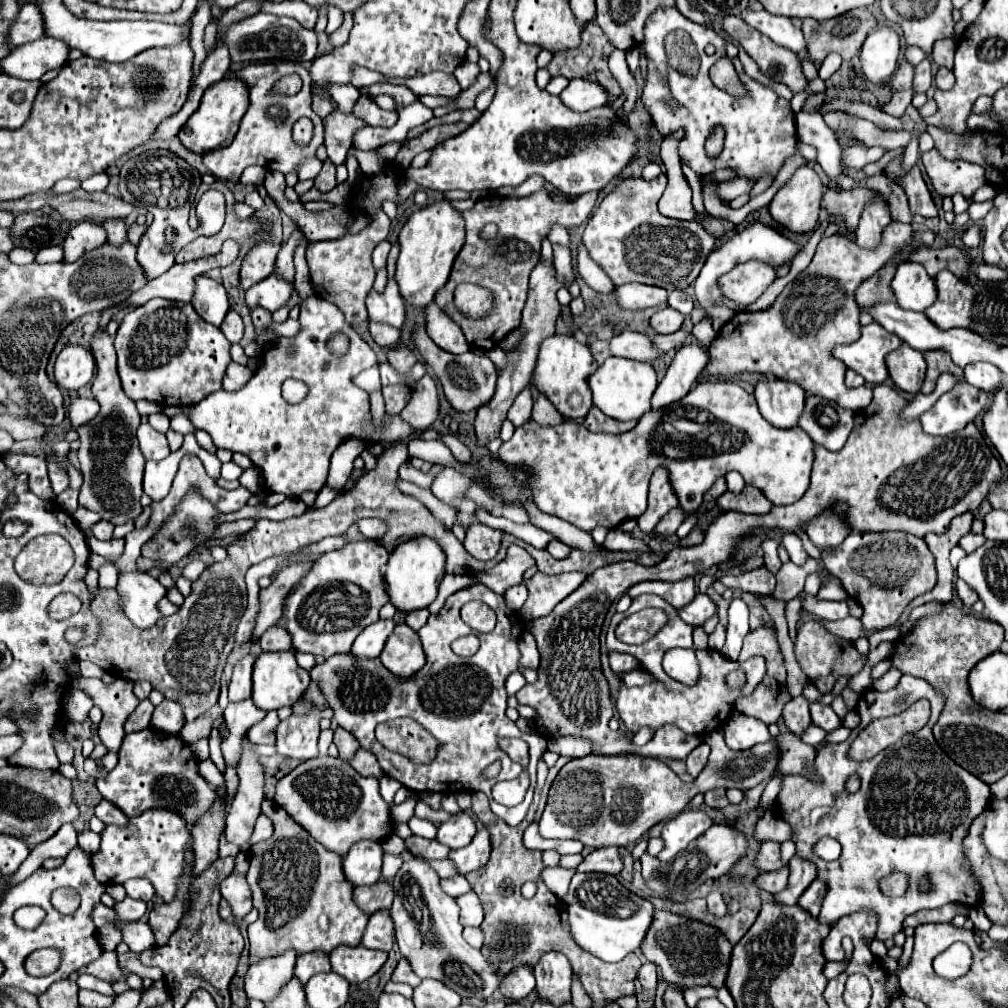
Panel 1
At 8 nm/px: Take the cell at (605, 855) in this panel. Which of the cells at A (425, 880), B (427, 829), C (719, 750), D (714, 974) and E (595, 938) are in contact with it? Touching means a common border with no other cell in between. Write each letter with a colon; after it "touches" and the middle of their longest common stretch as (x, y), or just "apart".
A: apart
B: apart
C: touches (607, 846)
D: apart
E: touches (596, 872)

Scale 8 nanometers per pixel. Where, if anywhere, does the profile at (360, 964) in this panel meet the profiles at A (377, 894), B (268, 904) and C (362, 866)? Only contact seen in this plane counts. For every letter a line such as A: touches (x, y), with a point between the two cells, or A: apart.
A: apart
B: touches (343, 945)
C: apart

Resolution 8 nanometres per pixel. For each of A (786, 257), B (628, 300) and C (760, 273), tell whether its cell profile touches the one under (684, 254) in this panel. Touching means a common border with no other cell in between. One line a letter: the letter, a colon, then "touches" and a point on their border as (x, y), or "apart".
A: touches (705, 261)
B: touches (646, 284)
C: apart

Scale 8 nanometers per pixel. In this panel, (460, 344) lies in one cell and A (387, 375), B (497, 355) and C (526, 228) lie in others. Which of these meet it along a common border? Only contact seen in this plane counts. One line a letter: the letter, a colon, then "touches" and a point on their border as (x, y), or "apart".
A: apart
B: apart
C: touches (454, 322)

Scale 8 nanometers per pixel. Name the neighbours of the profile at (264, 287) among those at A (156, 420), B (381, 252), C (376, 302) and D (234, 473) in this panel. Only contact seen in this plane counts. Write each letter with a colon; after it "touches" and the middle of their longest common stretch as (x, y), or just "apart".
A: apart
B: apart
C: apart
D: apart

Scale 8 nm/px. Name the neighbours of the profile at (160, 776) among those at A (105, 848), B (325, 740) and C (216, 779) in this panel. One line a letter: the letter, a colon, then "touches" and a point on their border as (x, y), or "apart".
A: touches (167, 809)
B: apart
C: touches (205, 778)

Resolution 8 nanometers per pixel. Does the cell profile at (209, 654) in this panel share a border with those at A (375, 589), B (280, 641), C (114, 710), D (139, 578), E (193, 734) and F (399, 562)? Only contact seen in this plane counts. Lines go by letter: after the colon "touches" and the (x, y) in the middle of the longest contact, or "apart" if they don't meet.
A: touches (385, 547)
B: apart
C: touches (125, 679)
D: touches (129, 618)
E: touches (200, 715)
F: touches (436, 542)

